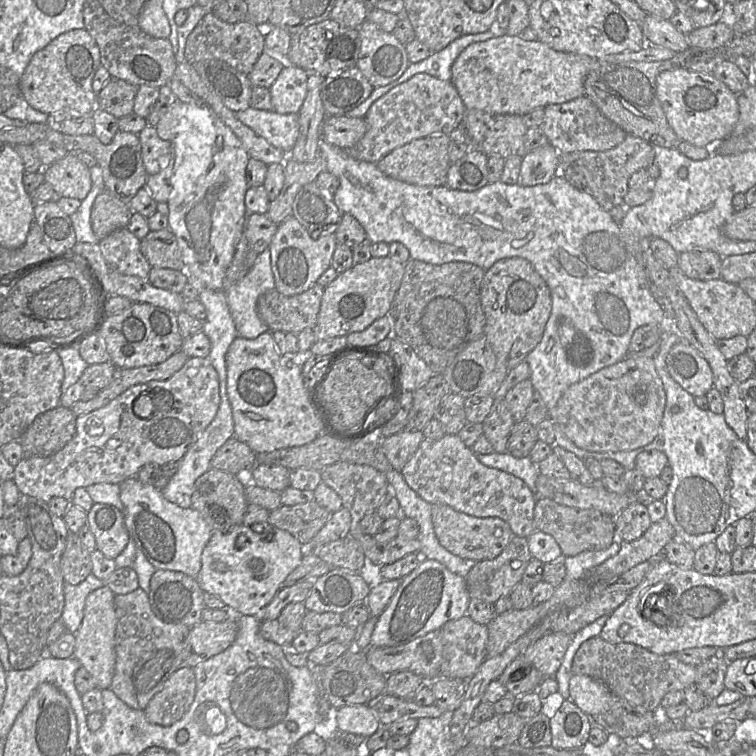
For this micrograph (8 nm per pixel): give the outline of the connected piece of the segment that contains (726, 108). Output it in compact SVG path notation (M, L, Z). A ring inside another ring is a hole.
M688 68L666 70L656 77L656 91L666 120L679 141L697 147L713 147L731 134L738 121L736 95L713 74Z

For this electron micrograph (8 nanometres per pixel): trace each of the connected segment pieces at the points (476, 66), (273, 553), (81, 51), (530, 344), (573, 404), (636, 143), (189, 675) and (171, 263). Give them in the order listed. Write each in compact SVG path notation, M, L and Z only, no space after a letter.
M501 35L466 47L451 66L450 82L455 87L467 110L522 116L536 108L544 108L550 104L564 103L584 96L583 83L585 77L601 64L670 60L675 54L667 48L646 45L639 51L610 54L597 59L586 55L556 51L539 40L526 41L518 36Z
M242 524L246 533L229 533L217 529L211 531L211 537L201 555L201 569L196 576L199 587L205 593L219 597L223 603L242 615L256 615L275 597L287 576L301 563L306 548L289 532L263 524L263 532L256 533L249 526Z
M73 29L52 40L45 48L36 52L20 80L21 95L34 109L45 114L67 112L79 115L91 115L97 108L97 93L94 92L92 81L101 66L100 51L87 30Z
M521 257L494 263L485 274L480 291L485 315L484 337L508 369L523 362L540 342L552 309L551 291L532 264Z
M626 357L623 360L607 366L587 378L576 382L569 386L559 398L555 408L549 410L549 419L557 422L564 433L564 435L572 441L577 447L590 452L608 452L608 451L629 451L640 448L651 443L658 435L662 418L666 407L666 394L663 383L657 373L655 361L653 357Z
M627 135L617 146L606 151L576 151L560 153L559 173L563 177L566 168L579 171L585 180L584 192L590 194L606 211L624 204L624 197L629 191L630 176L641 169L654 164L655 153L653 146L641 138Z
M186 666L176 670L143 710L148 722L170 726L188 711L196 692L193 668Z
M170 229L150 231L140 240L140 250L151 267L178 271L184 268L180 247Z

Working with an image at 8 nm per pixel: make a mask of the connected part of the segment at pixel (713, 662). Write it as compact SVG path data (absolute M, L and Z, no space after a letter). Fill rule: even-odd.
M716 655L696 666L695 685L710 699L715 699L725 688L724 678L729 661Z

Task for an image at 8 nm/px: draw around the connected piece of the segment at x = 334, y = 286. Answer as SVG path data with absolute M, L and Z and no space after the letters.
M372 257L363 263L354 264L325 287L317 322L313 332L317 341L347 336L370 326L385 316L391 307L405 271L405 263L386 257Z

